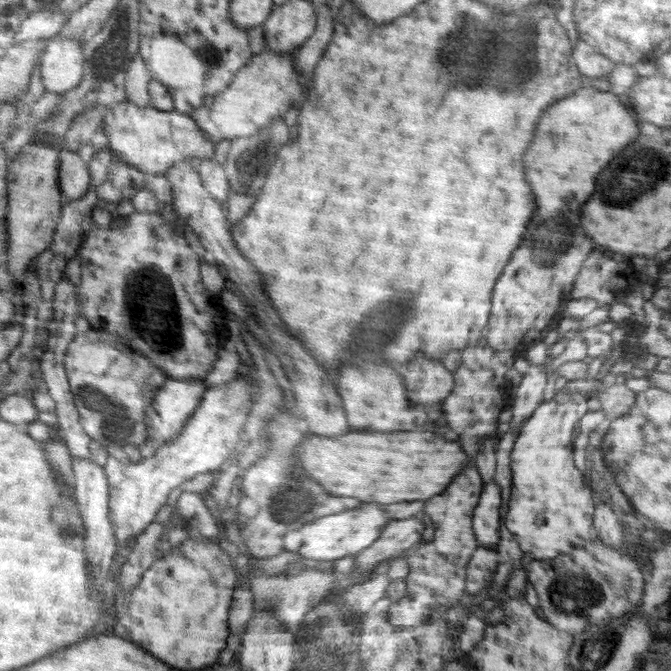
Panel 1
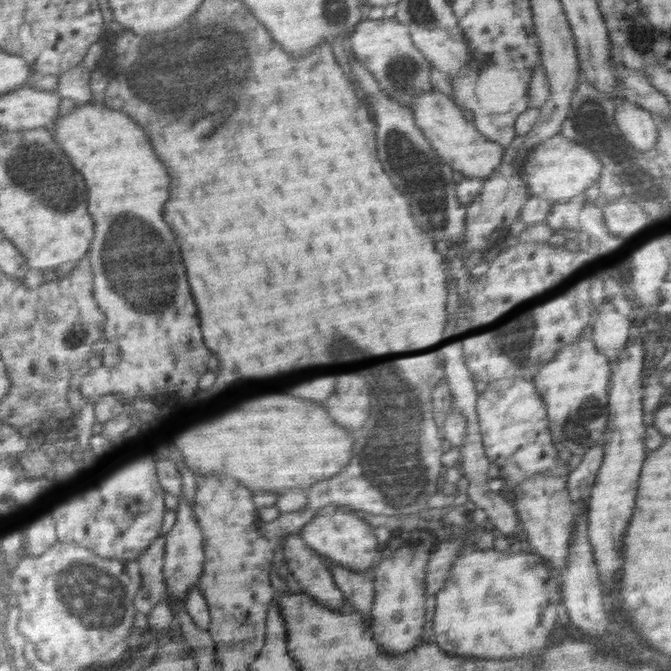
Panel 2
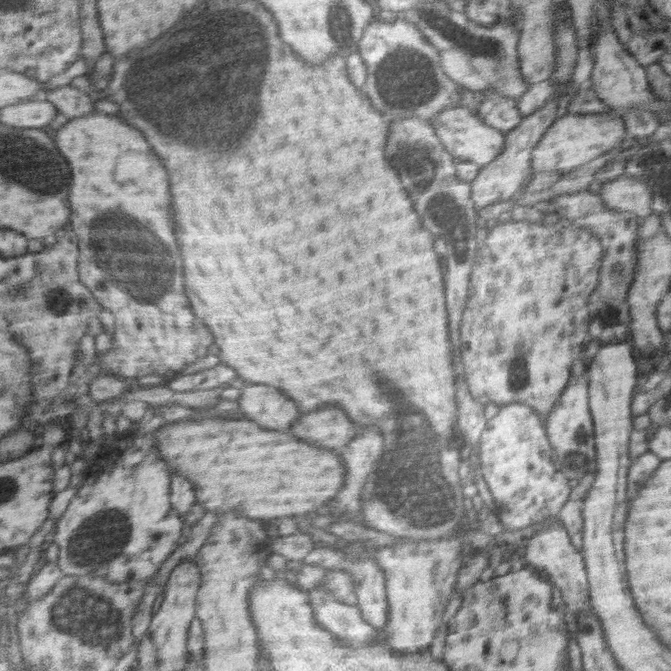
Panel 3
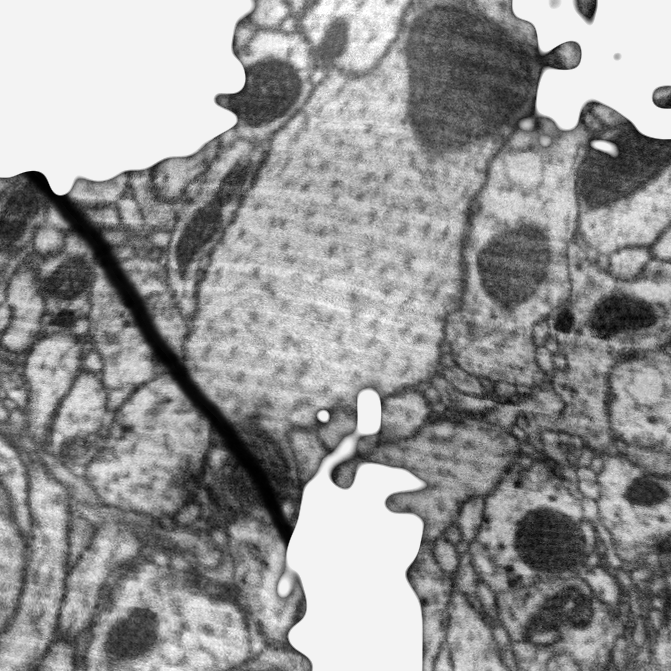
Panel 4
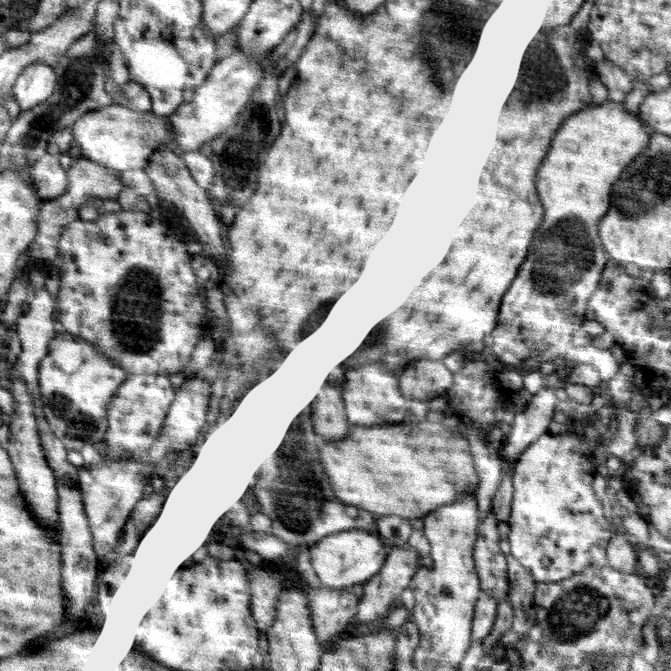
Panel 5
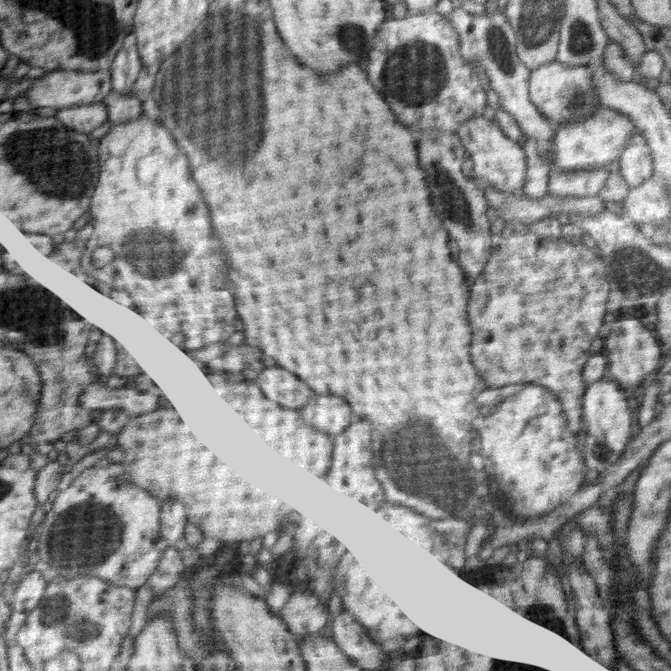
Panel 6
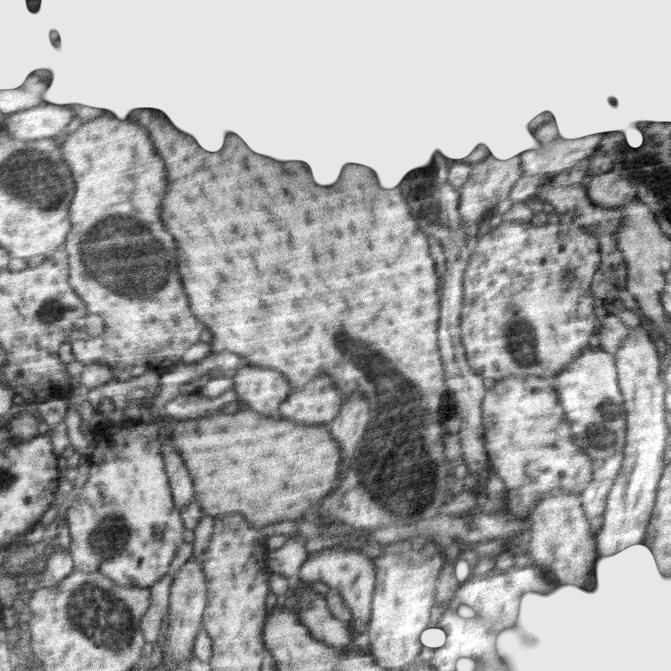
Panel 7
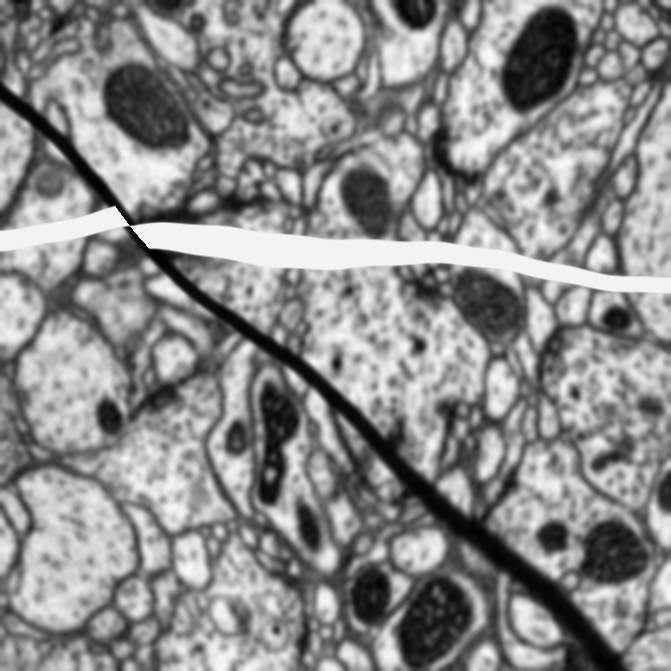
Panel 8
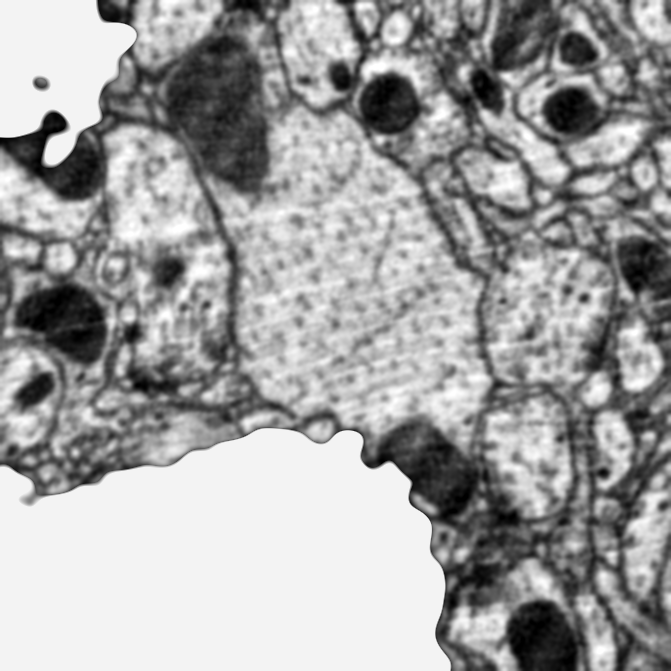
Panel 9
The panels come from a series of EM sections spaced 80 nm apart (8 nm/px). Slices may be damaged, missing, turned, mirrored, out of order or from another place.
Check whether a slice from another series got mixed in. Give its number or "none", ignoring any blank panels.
8

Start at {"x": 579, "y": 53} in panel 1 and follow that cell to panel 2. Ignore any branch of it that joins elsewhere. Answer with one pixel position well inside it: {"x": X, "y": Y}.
{"x": 75, "y": 85}

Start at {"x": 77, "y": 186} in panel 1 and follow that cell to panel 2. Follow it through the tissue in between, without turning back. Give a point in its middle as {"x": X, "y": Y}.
{"x": 623, "y": 218}

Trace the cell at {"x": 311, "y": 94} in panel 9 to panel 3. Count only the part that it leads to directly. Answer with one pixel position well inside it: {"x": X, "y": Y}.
{"x": 318, "y": 10}

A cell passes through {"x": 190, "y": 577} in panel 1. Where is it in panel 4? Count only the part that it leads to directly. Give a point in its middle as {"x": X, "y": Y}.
{"x": 167, "y": 629}

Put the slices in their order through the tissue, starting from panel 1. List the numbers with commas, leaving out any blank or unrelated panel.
1, 5, 2, 7, 3, 4, 6, 9

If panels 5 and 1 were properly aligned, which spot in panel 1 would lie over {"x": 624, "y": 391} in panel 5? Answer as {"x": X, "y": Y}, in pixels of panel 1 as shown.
{"x": 607, "y": 364}

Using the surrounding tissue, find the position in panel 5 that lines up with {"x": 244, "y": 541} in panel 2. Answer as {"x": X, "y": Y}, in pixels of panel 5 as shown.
{"x": 436, "y": 568}

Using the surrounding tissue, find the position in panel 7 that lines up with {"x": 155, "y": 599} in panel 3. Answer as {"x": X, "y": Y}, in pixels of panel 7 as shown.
{"x": 165, "y": 611}

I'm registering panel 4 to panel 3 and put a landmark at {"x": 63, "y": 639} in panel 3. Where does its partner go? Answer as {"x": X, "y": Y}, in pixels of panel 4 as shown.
{"x": 581, "y": 633}

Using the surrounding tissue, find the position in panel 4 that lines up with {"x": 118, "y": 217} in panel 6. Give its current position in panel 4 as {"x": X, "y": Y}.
{"x": 546, "y": 228}

